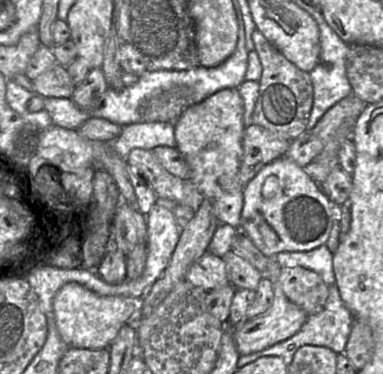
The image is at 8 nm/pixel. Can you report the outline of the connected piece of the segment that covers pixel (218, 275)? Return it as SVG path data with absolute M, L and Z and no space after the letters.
M209 251L189 267L186 280L208 292L230 283L225 261Z

